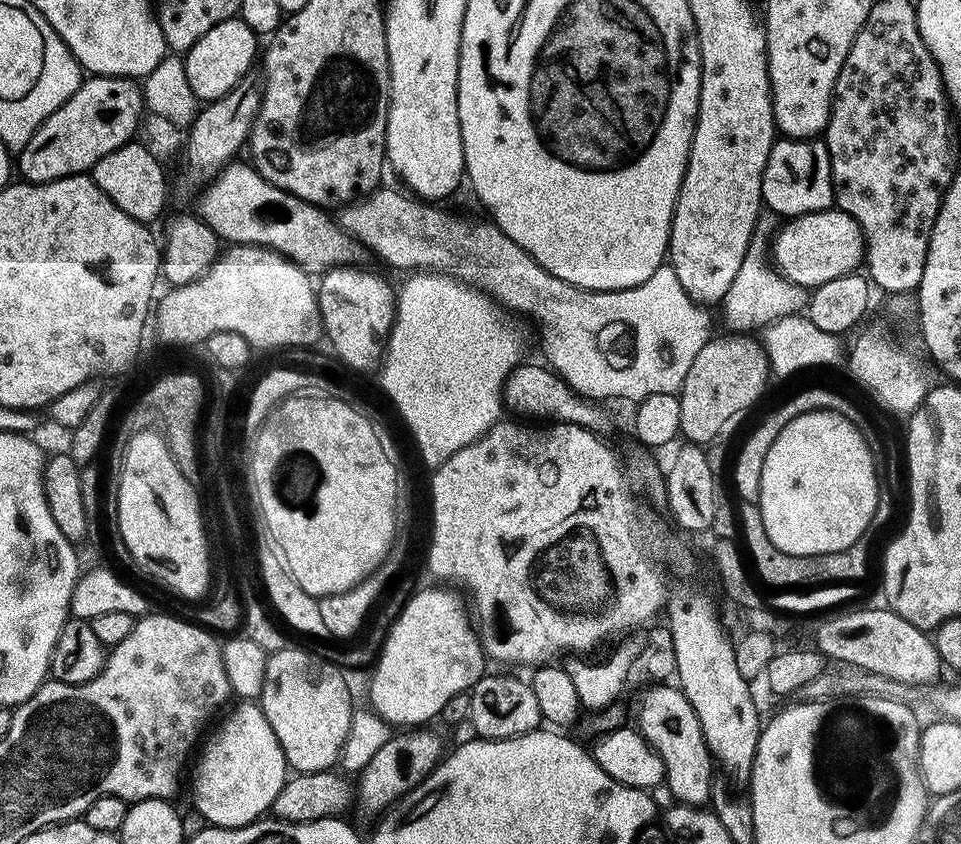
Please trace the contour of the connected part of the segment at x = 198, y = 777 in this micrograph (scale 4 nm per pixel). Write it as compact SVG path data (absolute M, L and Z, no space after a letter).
M240 702L204 748L192 776L192 804L217 828L241 828L261 819L290 776L288 759L256 702Z

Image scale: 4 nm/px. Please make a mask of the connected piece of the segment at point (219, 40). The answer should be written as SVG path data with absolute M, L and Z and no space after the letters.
M239 18L231 20L223 20L214 26L214 30L206 30L206 34L202 34L202 38L198 38L198 42L194 42L194 46L183 53L186 79L190 84L192 92L200 102L217 100L224 97L233 86L241 83L245 79L244 76L248 72L248 67L252 64L252 59L257 59L258 48L256 52L256 43L258 37L255 32L250 30L250 26L246 26L246 22L242 22Z

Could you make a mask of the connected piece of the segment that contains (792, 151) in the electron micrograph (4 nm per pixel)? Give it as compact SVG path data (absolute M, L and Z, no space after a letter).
M777 139L770 150L766 170L762 174L763 207L777 212L783 218L805 216L811 212L824 212L833 207L830 154L823 139L790 140Z

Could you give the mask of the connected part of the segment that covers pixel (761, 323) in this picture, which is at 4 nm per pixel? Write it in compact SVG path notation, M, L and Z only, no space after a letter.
M761 218L756 222L757 233L752 237L750 246L746 250L746 258L742 258L742 267L738 270L738 275L734 278L734 283L730 285L730 290L726 290L722 301L724 308L724 320L729 324L731 331L736 334L752 334L757 330L763 330L776 320L781 320L787 316L795 316L803 313L806 308L805 289L799 288L794 282L790 282L786 277L780 275L775 267L770 263L770 236L766 233L773 231L772 224L767 218Z

